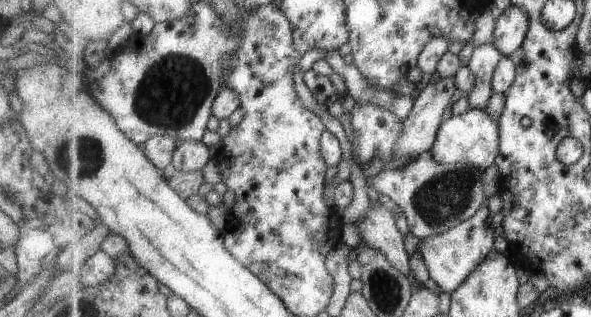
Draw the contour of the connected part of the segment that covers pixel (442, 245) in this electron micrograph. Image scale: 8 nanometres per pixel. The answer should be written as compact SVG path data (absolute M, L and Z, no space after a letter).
M487 203L476 215L464 220L455 228L445 231L437 236L429 237L420 241L415 252L423 254L423 260L429 268L431 279L438 285L442 292L451 294L457 290L467 280L467 276L483 262L487 260L489 252L493 250L495 236L491 227L490 219L495 214L489 212Z

